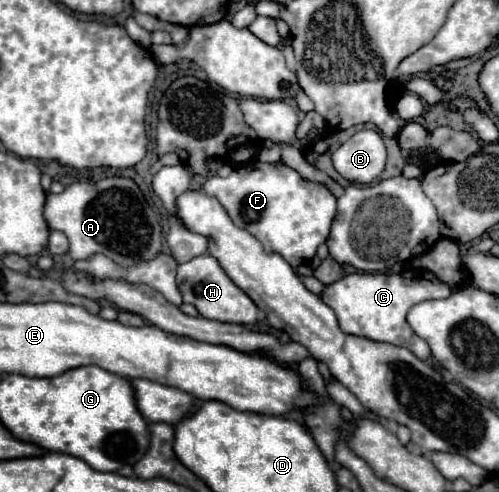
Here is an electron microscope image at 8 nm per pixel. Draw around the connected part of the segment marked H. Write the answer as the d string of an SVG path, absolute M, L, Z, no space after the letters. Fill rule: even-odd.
M200 255L188 263L182 263L178 267L176 281L184 303L194 305L198 313L206 319L240 323L240 325L250 325L250 323L256 323L258 319L258 307L254 305L254 301L238 285L234 285L234 281L224 273L220 263L212 255Z

